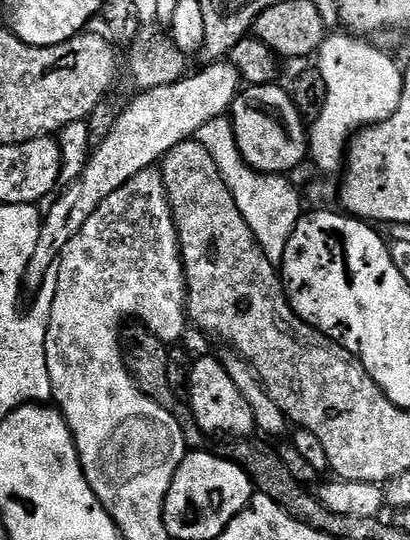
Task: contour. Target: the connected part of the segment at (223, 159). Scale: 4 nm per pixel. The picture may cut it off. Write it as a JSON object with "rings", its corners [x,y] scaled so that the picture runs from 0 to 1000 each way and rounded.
{"rings":[[[556,215],[524,219],[478,246],[478,259],[490,263],[495,274],[510,281],[524,294],[534,317],[544,324],[549,337],[559,341],[559,352],[568,356],[573,376],[593,398],[593,406],[612,420],[612,428],[627,437],[627,448],[637,452],[637,461],[668,487],[693,485],[695,459],[700,450],[715,439],[715,422],[724,419],[727,409],[739,400],[734,389],[734,365],[729,350],[705,335],[702,326],[678,324],[673,320],[637,320],[620,313],[598,298],[595,287],[588,285],[585,272],[578,269],[576,243],[568,239],[568,226]]]}

